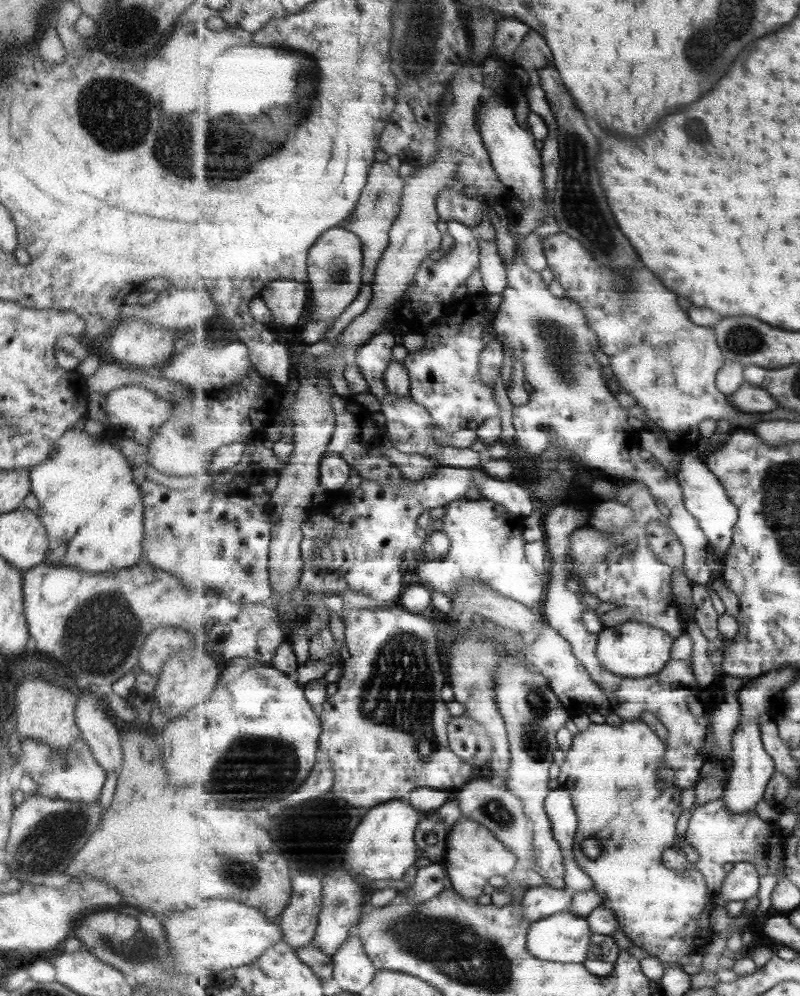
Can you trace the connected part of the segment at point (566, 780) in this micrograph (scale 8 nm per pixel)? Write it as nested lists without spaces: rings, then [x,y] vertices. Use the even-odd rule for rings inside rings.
[[[640,719],[624,720],[619,726],[613,726],[605,722],[601,724],[590,723],[584,731],[579,731],[577,736],[572,738],[572,742],[573,746],[571,746],[571,750],[569,750],[569,754],[566,754],[567,762],[563,764],[563,768],[560,770],[561,776],[558,776],[557,780],[560,788],[565,788],[565,790],[571,792],[573,802],[575,802],[575,808],[577,808],[579,826],[577,836],[575,837],[574,851],[579,866],[581,866],[581,868],[594,880],[594,889],[604,898],[604,904],[611,910],[614,910],[620,924],[622,924],[622,931],[633,945],[638,946],[644,952],[661,960],[661,962],[676,962],[681,964],[685,956],[698,953],[702,948],[705,948],[715,932],[711,926],[713,903],[711,901],[710,886],[704,874],[697,868],[692,870],[692,872],[688,872],[688,874],[680,874],[680,872],[675,872],[663,864],[663,852],[665,852],[667,848],[671,848],[671,846],[683,850],[685,856],[687,856],[692,863],[697,864],[701,856],[701,854],[695,850],[695,847],[686,839],[686,836],[679,836],[679,832],[677,832],[679,818],[681,818],[683,810],[686,809],[682,801],[683,791],[677,785],[666,785],[660,777],[660,768],[665,761],[668,744],[667,742],[663,742],[651,728]],[[588,838],[598,838],[602,840],[603,850],[597,860],[591,860],[591,858],[586,856],[583,843]]]

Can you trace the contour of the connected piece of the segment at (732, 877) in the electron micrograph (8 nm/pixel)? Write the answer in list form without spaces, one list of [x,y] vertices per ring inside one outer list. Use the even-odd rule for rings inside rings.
[[[736,862],[724,878],[717,895],[724,896],[729,902],[746,902],[758,896],[760,891],[760,874],[757,867],[750,862]]]

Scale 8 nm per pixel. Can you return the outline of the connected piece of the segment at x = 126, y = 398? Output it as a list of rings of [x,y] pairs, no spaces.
[[[123,385],[106,393],[104,409],[109,421],[109,428],[121,430],[125,438],[133,439],[139,444],[150,443],[155,431],[167,422],[173,412],[173,404],[159,398],[152,390],[141,385]]]

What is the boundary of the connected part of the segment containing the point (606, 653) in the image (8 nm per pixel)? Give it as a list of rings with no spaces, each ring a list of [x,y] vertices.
[[[626,622],[619,626],[604,627],[600,634],[597,654],[602,665],[625,678],[643,678],[661,672],[672,659],[674,638],[666,630],[642,622]]]

